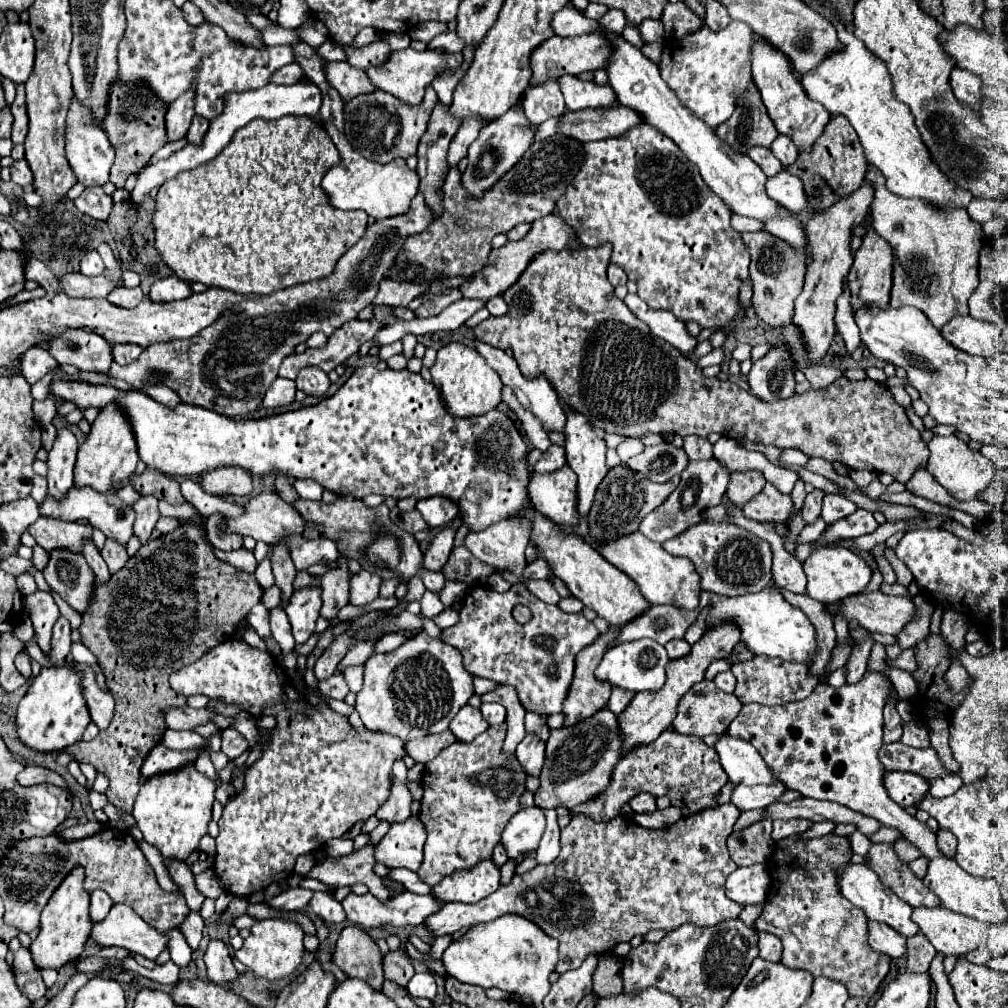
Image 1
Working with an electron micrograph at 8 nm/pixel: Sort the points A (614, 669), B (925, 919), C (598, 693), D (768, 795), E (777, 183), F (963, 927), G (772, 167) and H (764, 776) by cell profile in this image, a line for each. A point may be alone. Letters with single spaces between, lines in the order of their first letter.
A
B F
C
D
E
G
H

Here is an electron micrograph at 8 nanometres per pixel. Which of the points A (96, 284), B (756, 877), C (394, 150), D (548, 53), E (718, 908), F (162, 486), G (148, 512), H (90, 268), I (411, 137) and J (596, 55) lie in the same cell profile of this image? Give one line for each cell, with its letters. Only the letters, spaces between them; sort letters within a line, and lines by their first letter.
A
B
C I
D J
E
F
G
H

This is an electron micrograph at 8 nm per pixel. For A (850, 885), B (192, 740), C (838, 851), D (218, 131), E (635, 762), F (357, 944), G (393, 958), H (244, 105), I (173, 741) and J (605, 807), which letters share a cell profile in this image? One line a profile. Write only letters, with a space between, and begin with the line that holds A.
A
B I
C
D H
E J
F
G

